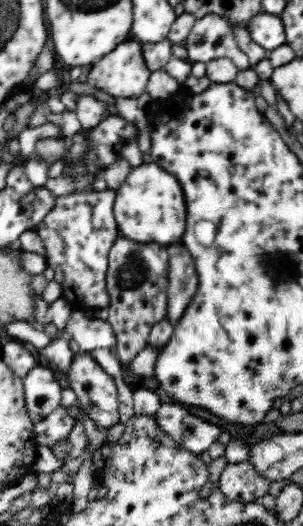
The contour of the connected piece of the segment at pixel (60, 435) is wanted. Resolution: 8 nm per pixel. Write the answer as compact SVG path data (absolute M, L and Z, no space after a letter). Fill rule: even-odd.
M57 408L44 420L37 422L35 425L37 442L50 448L54 443L67 439L68 433L74 425L70 413L71 411L68 408Z

